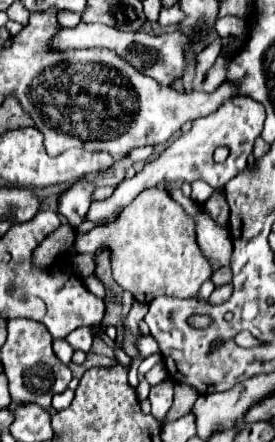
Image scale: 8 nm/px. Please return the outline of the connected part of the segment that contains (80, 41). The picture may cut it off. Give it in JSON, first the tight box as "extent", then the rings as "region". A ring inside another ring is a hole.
{"extent":[50,22,190,86],"region":[[[80,22],[76,28],[64,28],[60,26],[54,34],[54,40],[50,40],[50,48],[54,50],[78,50],[78,48],[108,48],[116,52],[120,58],[124,58],[128,64],[132,64],[138,72],[154,78],[158,84],[172,86],[176,80],[184,76],[184,70],[188,68],[188,58],[184,54],[184,48],[190,42],[190,34],[184,34],[180,30],[164,32],[158,36],[150,36],[148,32],[122,32],[118,28],[110,28],[106,24],[86,24]]]}

